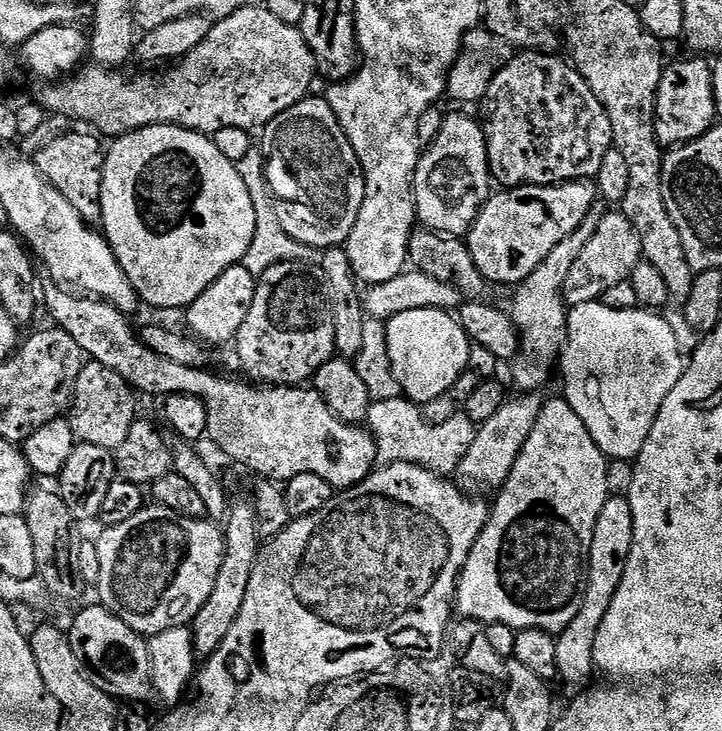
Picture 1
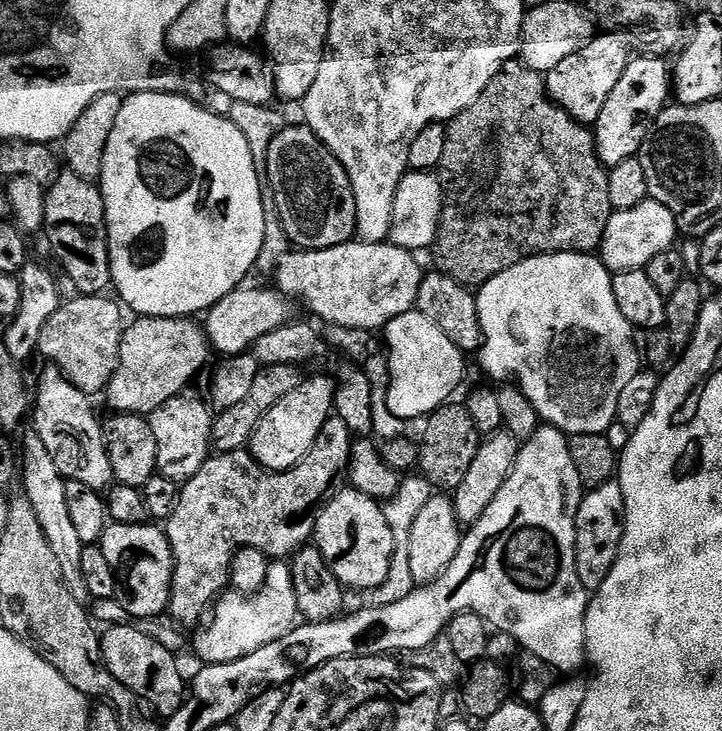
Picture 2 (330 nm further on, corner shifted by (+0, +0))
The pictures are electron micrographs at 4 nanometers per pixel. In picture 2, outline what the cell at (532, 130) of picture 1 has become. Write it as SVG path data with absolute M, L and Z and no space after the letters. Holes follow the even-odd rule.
M622 32L593 36L589 44L578 50L578 54L570 54L570 58L546 74L548 97L578 123L595 126L598 114L602 114L602 106L606 106L606 98L610 98L614 86L618 86L618 78L622 78L626 70L630 59L628 48L630 41Z

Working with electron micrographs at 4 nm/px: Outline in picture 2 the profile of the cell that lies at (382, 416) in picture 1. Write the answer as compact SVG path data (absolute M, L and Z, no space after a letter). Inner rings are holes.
M412 474L405 477L399 486L396 494L383 503L384 513L386 514L386 522L390 525L391 534L394 535L394 556L390 562L390 571L386 576L386 581L378 589L370 591L358 591L356 589L345 591L344 604L348 608L366 608L372 609L378 606L388 606L393 602L400 602L404 598L408 598L414 588L417 587L411 573L410 565L410 533L414 526L414 521L418 518L419 511L433 496L434 489L431 483L423 476Z

